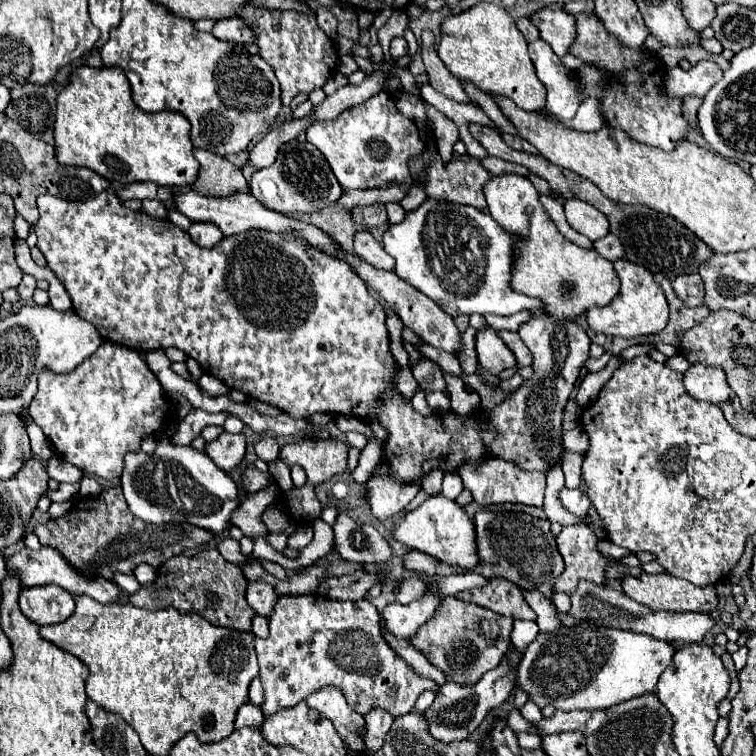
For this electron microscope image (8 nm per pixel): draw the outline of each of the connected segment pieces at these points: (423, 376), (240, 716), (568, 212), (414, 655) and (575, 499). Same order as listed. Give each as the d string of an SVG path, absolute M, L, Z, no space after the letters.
M421 359L413 367L412 373L418 384L426 391L439 390L448 393L442 370L431 360Z
M247 702L237 712L235 728L259 728L261 722L263 722L263 712L257 706L253 706L251 702Z
M571 198L565 204L565 216L571 228L585 234L589 240L601 240L609 234L609 220L603 212L599 212L595 206L589 206L589 202Z
M401 644L401 658L403 658L419 676L433 680L433 682L437 682L439 686L443 686L443 684L447 682L445 674L443 674L439 668L435 668L435 666L433 666L419 650L415 650L411 644Z
M563 488L563 490L561 490L561 494L559 494L559 498L561 498L563 506L565 506L571 514L575 514L575 516L579 516L579 518L589 516L591 500L587 498L587 494L585 494L585 492Z

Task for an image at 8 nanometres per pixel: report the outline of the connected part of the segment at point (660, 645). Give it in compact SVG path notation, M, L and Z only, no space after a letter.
M583 622L579 626L559 628L555 632L539 634L527 646L527 650L523 654L523 660L517 668L517 684L523 692L529 694L529 700L533 700L539 708L553 706L563 712L607 710L615 704L627 702L641 694L655 692L657 680L663 674L663 670L669 666L673 654L675 652L669 642L653 640L651 636L645 636L645 634L633 634L633 632L625 632L625 630L617 630L617 628Z

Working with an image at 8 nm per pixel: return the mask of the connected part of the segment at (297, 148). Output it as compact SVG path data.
M297 138L291 140L289 144L283 144L281 152L277 154L277 160L269 168L261 168L253 172L251 194L267 208L273 208L281 214L297 216L297 214L319 212L321 208L335 204L343 194L343 188L333 176L325 156L307 140Z

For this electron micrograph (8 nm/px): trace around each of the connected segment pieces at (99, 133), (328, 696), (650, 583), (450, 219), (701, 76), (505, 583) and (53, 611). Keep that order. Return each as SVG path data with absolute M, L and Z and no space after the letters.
M81 66L57 96L55 152L63 166L83 166L109 182L153 182L157 186L189 186L199 176L189 138L191 124L179 112L143 112L131 98L131 86L119 66Z
M327 686L319 692L313 692L307 698L307 706L321 712L325 718L329 718L335 726L335 732L349 744L351 750L361 752L365 750L363 740L357 736L365 728L363 714L359 714L345 698L345 694L339 688Z
M643 574L639 578L633 578L633 576L627 576L623 580L623 592L653 608L653 610L677 610L677 612L713 612L719 604L719 596L717 596L717 588L713 584L709 586L695 586L695 584L689 584L687 580L681 580L681 578L675 578L671 574Z
M425 200L417 210L407 212L401 224L389 226L383 234L383 248L395 258L395 274L437 302L449 316L459 314L517 314L521 310L541 308L539 298L529 298L511 288L515 248L521 244L521 236L501 228L489 212L473 206L453 204L447 200Z
M709 60L697 62L691 70L681 70L671 68L663 76L663 88L661 92L669 92L673 98L687 98L687 96L699 96L703 98L715 84L717 80L723 78L723 70Z
M489 578L485 586L457 594L463 602L473 602L513 620L535 620L535 612L525 604L521 590L505 578Z
M59 586L23 588L19 596L21 612L39 626L65 622L75 610L75 598Z

